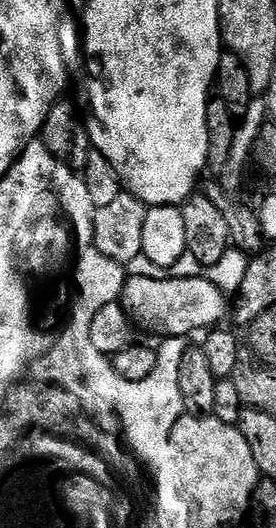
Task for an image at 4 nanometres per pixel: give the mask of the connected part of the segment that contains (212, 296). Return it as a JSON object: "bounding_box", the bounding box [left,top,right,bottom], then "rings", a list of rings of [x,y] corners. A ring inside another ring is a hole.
{"bounding_box":[119,275,227,338],"rings":[[[157,275],[161,277],[133,277],[130,276],[125,282],[119,302],[129,316],[134,326],[142,325],[153,333],[158,333],[158,338],[184,337],[188,338],[189,333],[196,329],[209,331],[220,326],[221,321],[227,317],[227,297],[215,283],[208,280],[205,275],[199,277],[169,277],[173,275]]]}

